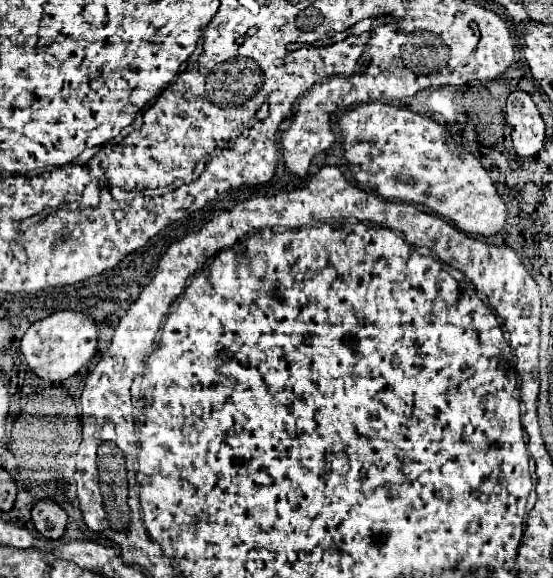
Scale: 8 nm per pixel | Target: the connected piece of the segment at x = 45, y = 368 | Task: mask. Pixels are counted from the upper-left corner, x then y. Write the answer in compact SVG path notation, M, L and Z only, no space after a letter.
M58 311L42 321L36 321L20 341L20 351L26 357L30 369L44 381L60 383L76 375L96 355L98 333L92 317L80 311Z

